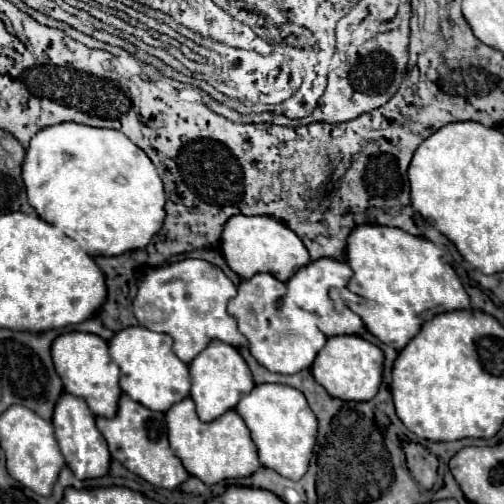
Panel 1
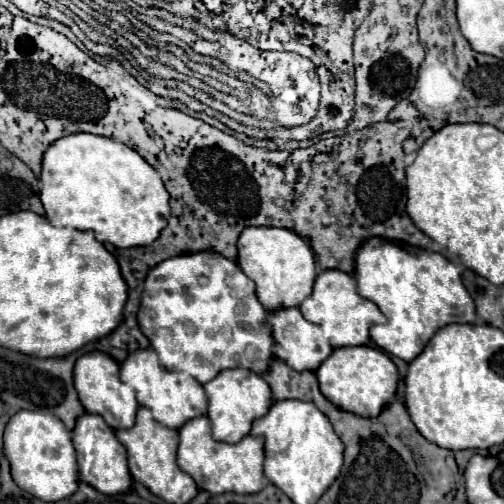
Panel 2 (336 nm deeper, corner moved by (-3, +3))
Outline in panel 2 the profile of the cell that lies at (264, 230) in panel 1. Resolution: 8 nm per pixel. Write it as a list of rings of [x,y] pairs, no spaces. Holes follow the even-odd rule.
[[[246,228],[238,240],[238,266],[256,282],[260,304],[268,312],[294,308],[312,294],[316,280],[316,260],[308,242],[284,228]]]

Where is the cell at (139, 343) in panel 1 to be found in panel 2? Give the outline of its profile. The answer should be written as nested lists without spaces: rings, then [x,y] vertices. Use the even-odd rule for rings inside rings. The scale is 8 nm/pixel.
[[[152,348],[132,352],[120,366],[120,378],[124,380],[124,384],[128,384],[136,390],[138,404],[150,408],[154,420],[168,426],[168,428],[178,430],[188,420],[206,414],[208,398],[206,398],[206,392],[204,392],[202,384],[196,382],[186,372],[168,372],[168,370],[164,370]]]

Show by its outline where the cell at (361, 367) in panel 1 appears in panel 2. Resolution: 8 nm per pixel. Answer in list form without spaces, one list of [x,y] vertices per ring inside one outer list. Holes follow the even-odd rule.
[[[350,346],[350,348],[336,348],[328,360],[320,364],[316,370],[322,394],[336,404],[338,408],[358,414],[362,418],[374,418],[382,412],[386,404],[396,394],[398,386],[398,370],[394,362],[378,348],[372,346]]]

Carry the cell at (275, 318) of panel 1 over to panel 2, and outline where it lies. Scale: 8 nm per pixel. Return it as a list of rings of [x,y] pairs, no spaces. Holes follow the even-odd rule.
[[[282,308],[278,312],[270,312],[268,324],[272,326],[272,336],[276,340],[274,356],[284,360],[294,370],[312,370],[314,372],[332,354],[332,346],[324,338],[322,328],[318,324],[304,320],[304,316],[300,314],[298,308]]]

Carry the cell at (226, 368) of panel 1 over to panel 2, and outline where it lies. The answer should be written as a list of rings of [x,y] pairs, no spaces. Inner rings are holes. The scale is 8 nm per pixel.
[[[232,368],[220,372],[214,380],[204,384],[206,396],[208,396],[208,418],[212,424],[214,440],[236,444],[240,442],[252,428],[252,422],[260,416],[264,416],[272,406],[272,392],[270,386],[254,372],[248,372],[246,368]]]

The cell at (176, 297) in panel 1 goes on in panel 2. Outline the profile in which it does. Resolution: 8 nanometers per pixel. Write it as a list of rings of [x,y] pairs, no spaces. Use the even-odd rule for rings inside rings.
[[[210,252],[182,254],[160,262],[156,268],[148,272],[144,282],[146,286],[138,310],[138,324],[144,336],[150,340],[150,346],[156,350],[160,364],[166,370],[188,372],[200,384],[210,382],[214,376],[218,376],[222,370],[228,368],[248,368],[260,376],[268,372],[268,366],[274,360],[272,354],[274,338],[266,322],[268,314],[256,298],[254,282],[248,280],[234,262],[226,260],[220,254],[210,254]],[[210,260],[216,264],[216,272],[214,272],[214,280],[208,284]]]

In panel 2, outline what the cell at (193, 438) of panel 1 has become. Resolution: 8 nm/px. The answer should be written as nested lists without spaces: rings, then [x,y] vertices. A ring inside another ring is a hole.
[[[208,416],[192,418],[180,428],[178,464],[186,474],[194,478],[200,490],[206,490],[210,494],[224,494],[224,492],[256,494],[268,484],[268,478],[262,472],[262,462],[264,462],[264,440],[246,436],[238,444],[214,442],[210,434]]]

